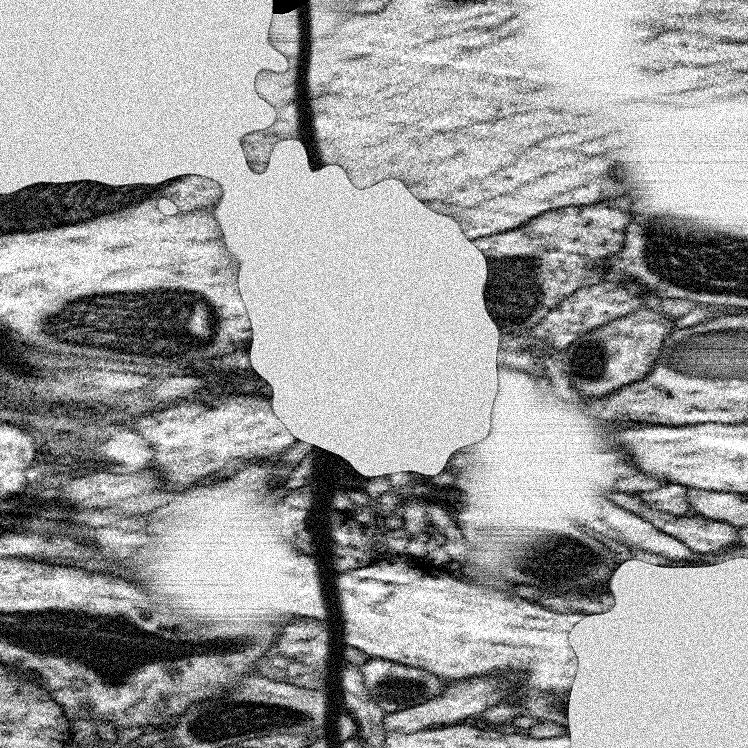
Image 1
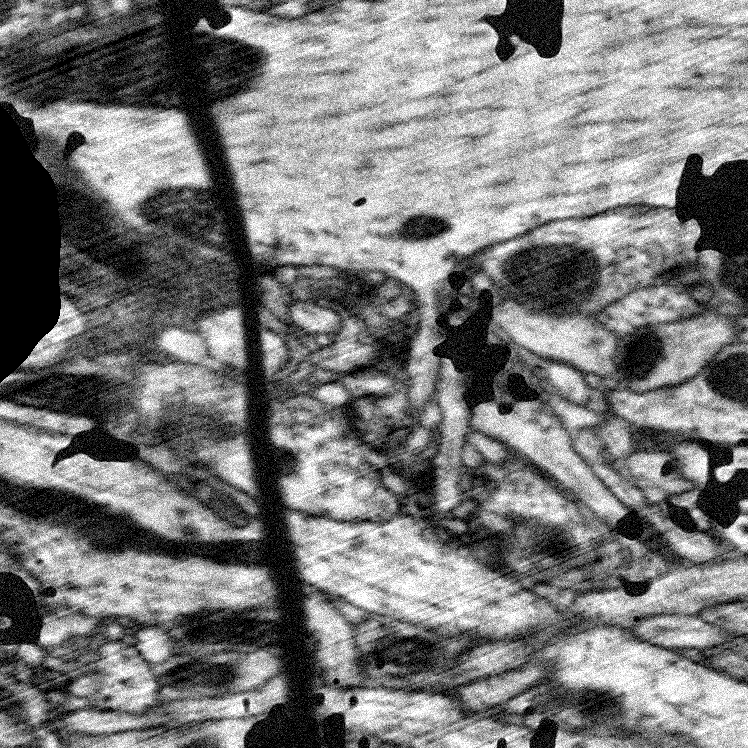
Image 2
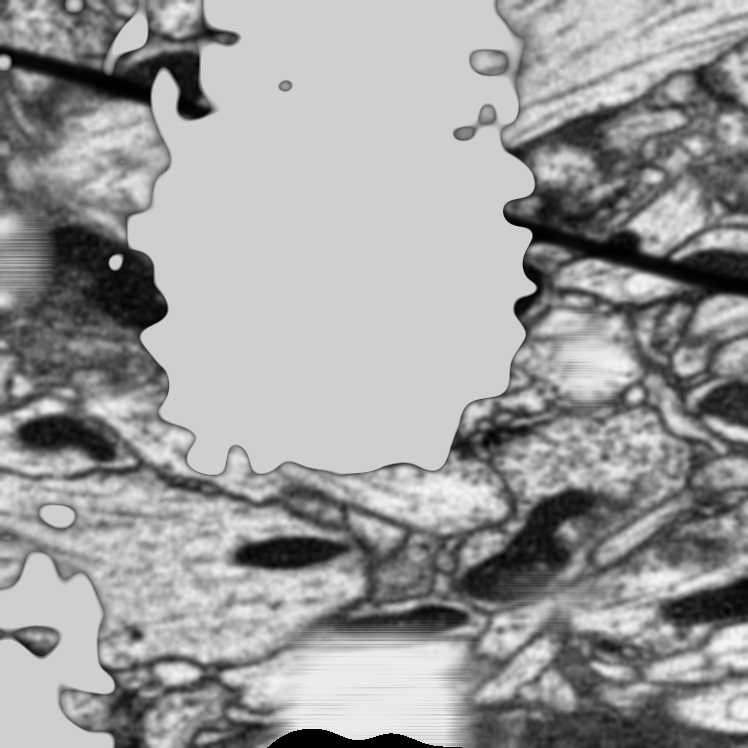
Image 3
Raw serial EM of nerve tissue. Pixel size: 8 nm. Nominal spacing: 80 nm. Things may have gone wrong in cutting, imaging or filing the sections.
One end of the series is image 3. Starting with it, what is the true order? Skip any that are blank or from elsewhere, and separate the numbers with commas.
3, 2, 1

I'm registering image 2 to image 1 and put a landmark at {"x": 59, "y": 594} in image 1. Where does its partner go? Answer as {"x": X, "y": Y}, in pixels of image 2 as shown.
{"x": 71, "y": 473}

